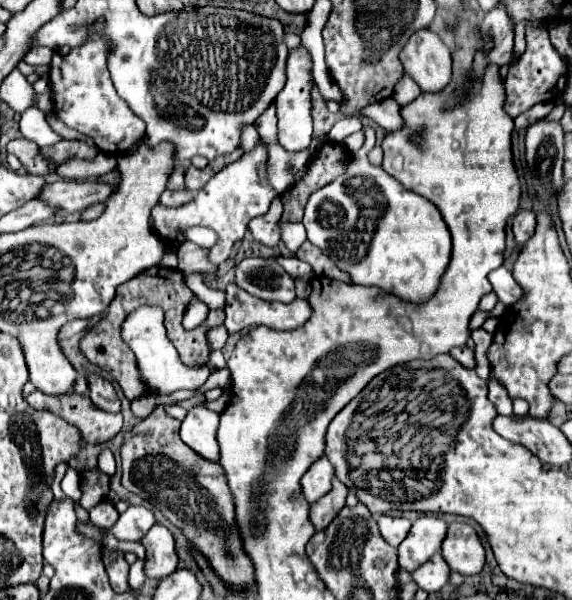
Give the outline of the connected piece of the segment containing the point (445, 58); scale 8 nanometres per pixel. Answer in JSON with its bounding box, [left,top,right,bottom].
[400,29,452,91]

